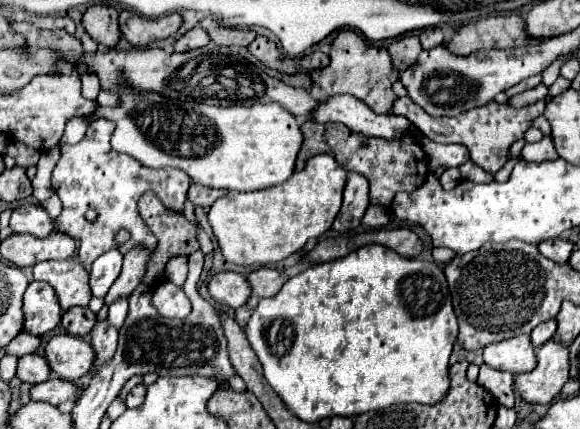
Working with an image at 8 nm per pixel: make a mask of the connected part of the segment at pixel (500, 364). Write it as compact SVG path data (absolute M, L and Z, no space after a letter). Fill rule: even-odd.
M528 334L514 336L484 348L484 364L494 370L504 370L512 374L530 372L536 368L536 352Z

